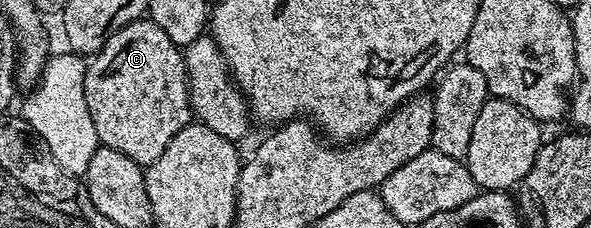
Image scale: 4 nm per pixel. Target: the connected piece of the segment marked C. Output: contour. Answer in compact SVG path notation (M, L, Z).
M150 18L122 26L101 46L86 67L84 89L97 141L141 166L153 164L170 138L194 120L184 53Z

